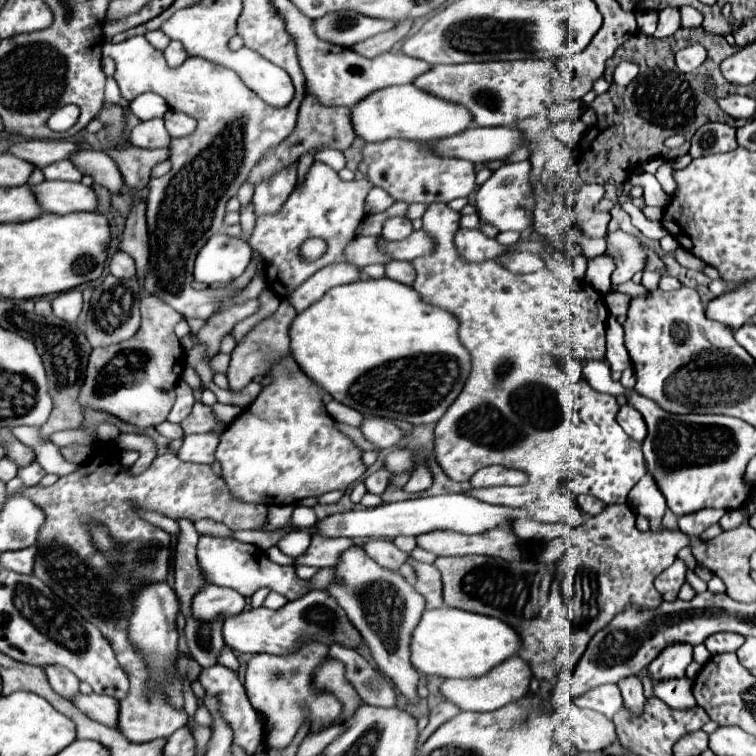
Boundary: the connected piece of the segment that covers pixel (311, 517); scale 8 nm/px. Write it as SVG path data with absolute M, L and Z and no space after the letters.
M297 505L295 511L293 511L293 519L295 527L311 527L317 523L317 517L315 517L315 511L311 507L305 507L305 505Z

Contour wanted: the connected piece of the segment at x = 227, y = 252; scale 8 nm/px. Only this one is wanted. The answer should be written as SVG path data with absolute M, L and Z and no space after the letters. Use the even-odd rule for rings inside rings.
M215 233L197 253L195 281L201 281L205 285L231 283L245 271L251 253L253 251L249 243L241 237Z

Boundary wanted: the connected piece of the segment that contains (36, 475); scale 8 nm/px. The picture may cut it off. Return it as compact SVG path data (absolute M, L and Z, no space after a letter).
M33 461L33 463L29 463L27 467L19 467L19 473L17 473L17 477L23 481L23 485L37 485L39 481L41 481L41 477L45 475L45 471L41 469L41 465L37 463L37 461Z

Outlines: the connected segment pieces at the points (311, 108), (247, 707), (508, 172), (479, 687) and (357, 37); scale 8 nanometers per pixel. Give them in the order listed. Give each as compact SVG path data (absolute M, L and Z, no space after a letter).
M305 95L301 107L299 107L299 119L295 125L295 131L283 139L283 143L279 143L279 147L271 147L271 151L267 151L267 155L263 155L263 159L251 169L249 181L253 185L257 185L263 179L269 179L273 173L277 173L279 169L291 165L293 161L297 161L303 153L311 151L311 149L339 149L345 151L355 139L355 131L351 127L351 109L349 107L323 107L313 95Z
M215 663L215 667L201 669L199 681L201 681L201 685L205 687L205 691L209 691L211 695L215 695L215 697L221 701L223 719L231 725L231 729L233 729L233 733L235 733L233 743L239 745L247 755L253 755L255 749L259 747L261 739L263 739L263 723L259 721L257 711L251 707L251 703L249 703L249 699L247 699L247 695L245 695L245 687L241 685L237 673L231 671L229 667L225 667L225 665L221 665L221 663Z
M529 161L505 163L499 169L495 169L493 175L477 191L475 199L477 199L479 217L495 225L499 231L525 231L531 225L533 205L535 205L535 199L531 197L531 187L527 187L529 171L531 171Z
M511 657L505 663L501 663L499 667L495 667L495 671L491 671L483 677L445 679L445 683L441 685L441 693L447 701L459 705L459 709L463 709L463 711L495 711L499 707L505 707L507 703L513 703L513 701L525 697L529 691L531 677L533 677L531 667L521 657Z
M339 11L315 19L315 33L319 39L327 43L353 47L355 43L369 39L381 31L391 31L395 25L397 25L395 21L371 19L353 11Z

